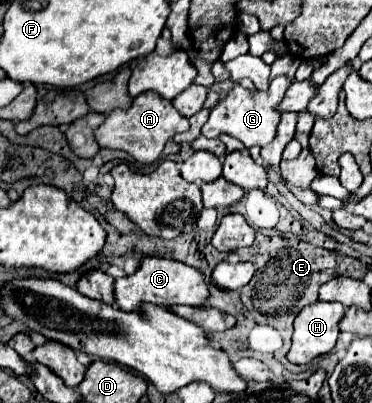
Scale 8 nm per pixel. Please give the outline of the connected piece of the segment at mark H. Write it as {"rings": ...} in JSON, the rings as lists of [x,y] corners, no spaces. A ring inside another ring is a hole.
{"rings":[[[316,301],[300,315],[296,315],[294,321],[294,337],[292,347],[288,351],[290,363],[310,363],[314,357],[320,357],[336,345],[338,339],[338,321],[342,319],[346,307],[342,303],[326,303]]]}

